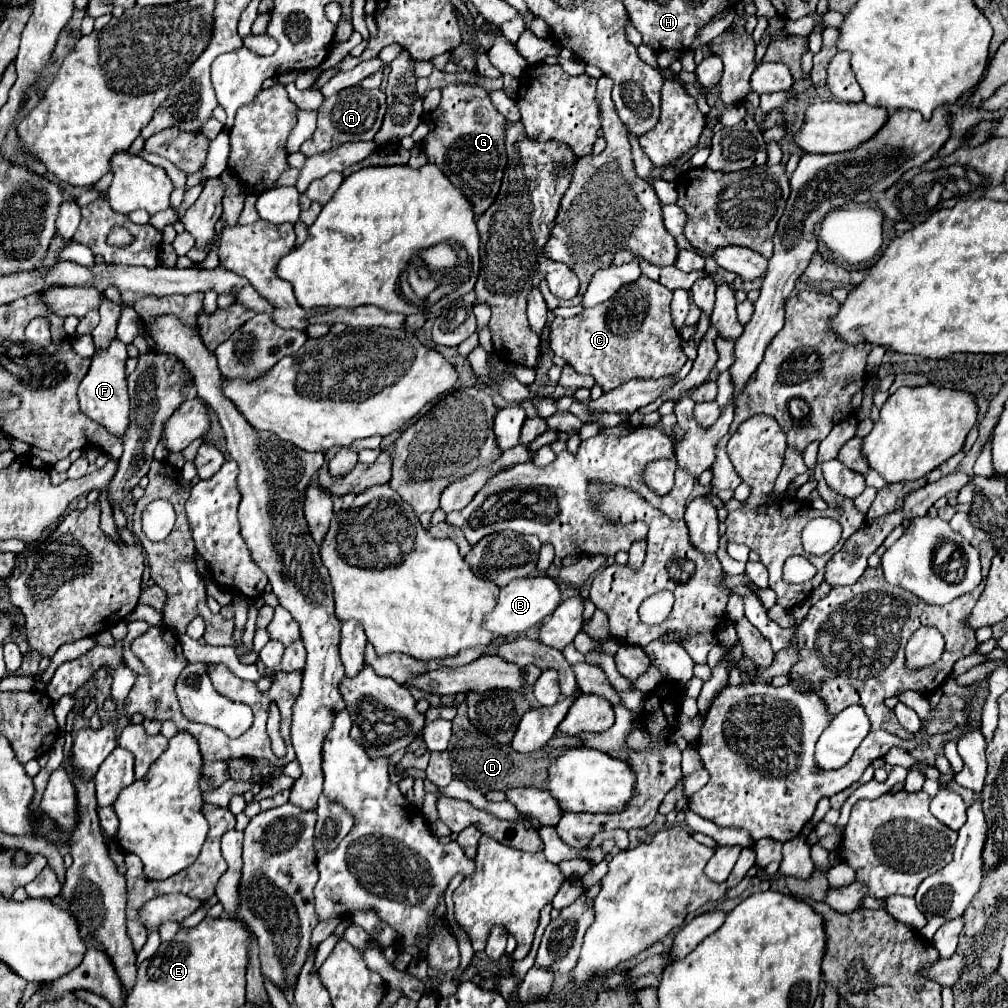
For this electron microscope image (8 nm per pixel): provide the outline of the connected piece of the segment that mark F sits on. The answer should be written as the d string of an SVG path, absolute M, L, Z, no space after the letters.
M113 340L111 346L93 356L87 376L79 386L79 404L81 410L95 422L103 424L113 436L123 438L125 428L129 426L129 396L127 396L127 376L125 376L127 350L121 340Z

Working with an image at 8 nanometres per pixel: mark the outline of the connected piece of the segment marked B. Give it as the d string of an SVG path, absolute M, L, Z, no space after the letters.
M535 576L535 578L517 578L517 580L511 580L507 586L501 588L493 612L489 612L485 616L485 620L483 620L483 628L489 630L489 632L493 632L495 636L501 636L501 638L519 636L521 632L533 628L545 616L549 616L559 606L559 602L561 602L559 586L549 576Z

